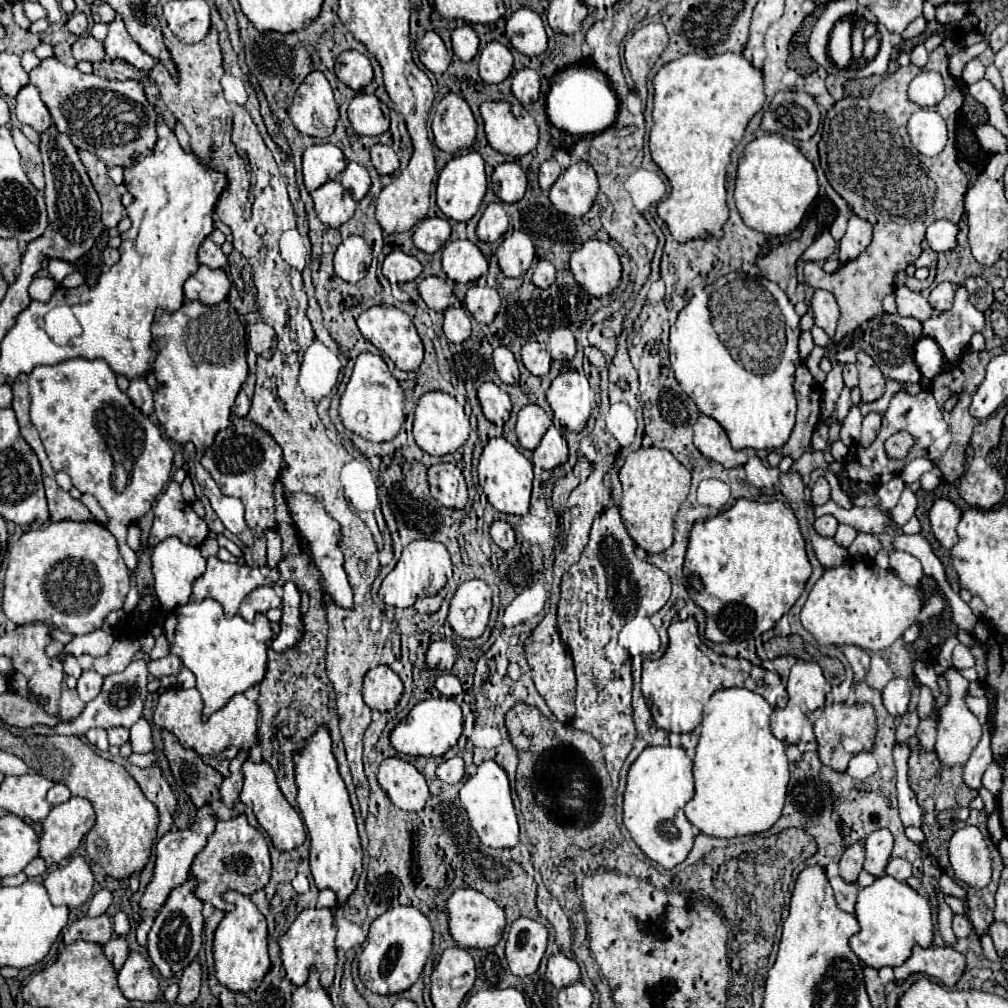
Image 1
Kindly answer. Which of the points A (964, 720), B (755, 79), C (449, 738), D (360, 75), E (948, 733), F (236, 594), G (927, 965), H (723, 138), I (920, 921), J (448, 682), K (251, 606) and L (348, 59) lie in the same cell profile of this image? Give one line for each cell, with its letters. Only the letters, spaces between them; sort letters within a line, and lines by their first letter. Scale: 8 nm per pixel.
A E
B H
C
D L
F
G
I
J
K

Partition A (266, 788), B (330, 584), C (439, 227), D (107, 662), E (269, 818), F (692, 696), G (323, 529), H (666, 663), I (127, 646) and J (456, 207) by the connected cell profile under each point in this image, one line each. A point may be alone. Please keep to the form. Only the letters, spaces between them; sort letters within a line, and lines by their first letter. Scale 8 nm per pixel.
A E
B G
C
D I
F H
J

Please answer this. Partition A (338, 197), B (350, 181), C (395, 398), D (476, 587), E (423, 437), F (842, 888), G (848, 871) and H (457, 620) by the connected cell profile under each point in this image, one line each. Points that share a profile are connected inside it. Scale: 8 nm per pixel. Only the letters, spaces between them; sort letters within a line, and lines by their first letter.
A
B
C
D H
E
F
G

